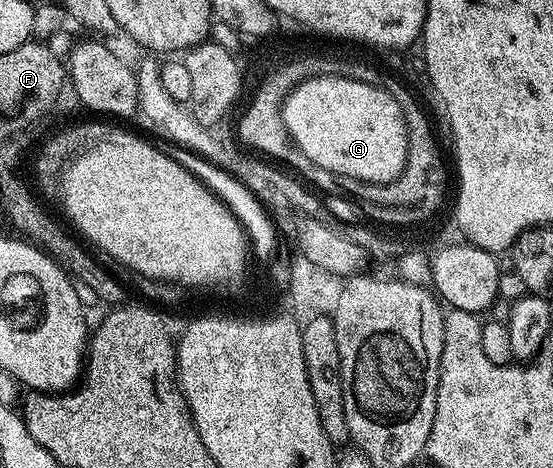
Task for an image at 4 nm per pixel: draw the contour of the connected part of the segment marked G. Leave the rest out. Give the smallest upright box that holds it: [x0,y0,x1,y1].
[282,75,407,183]

